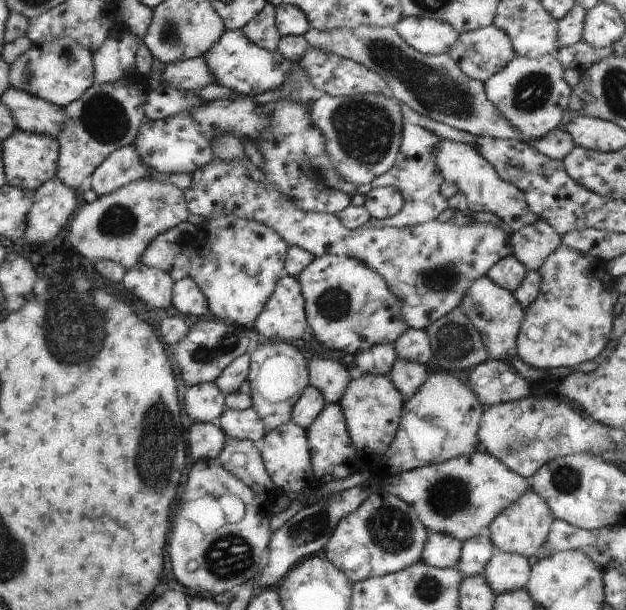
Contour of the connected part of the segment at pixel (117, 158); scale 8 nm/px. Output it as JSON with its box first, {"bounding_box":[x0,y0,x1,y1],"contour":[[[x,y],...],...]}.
{"bounding_box":[89,145,190,197],"contour":[[[131,145],[121,147],[105,157],[89,177],[90,189],[97,197],[111,194],[131,181],[141,179],[172,184],[179,190],[186,189],[190,183],[188,174],[161,174],[147,168],[141,163]]]}

